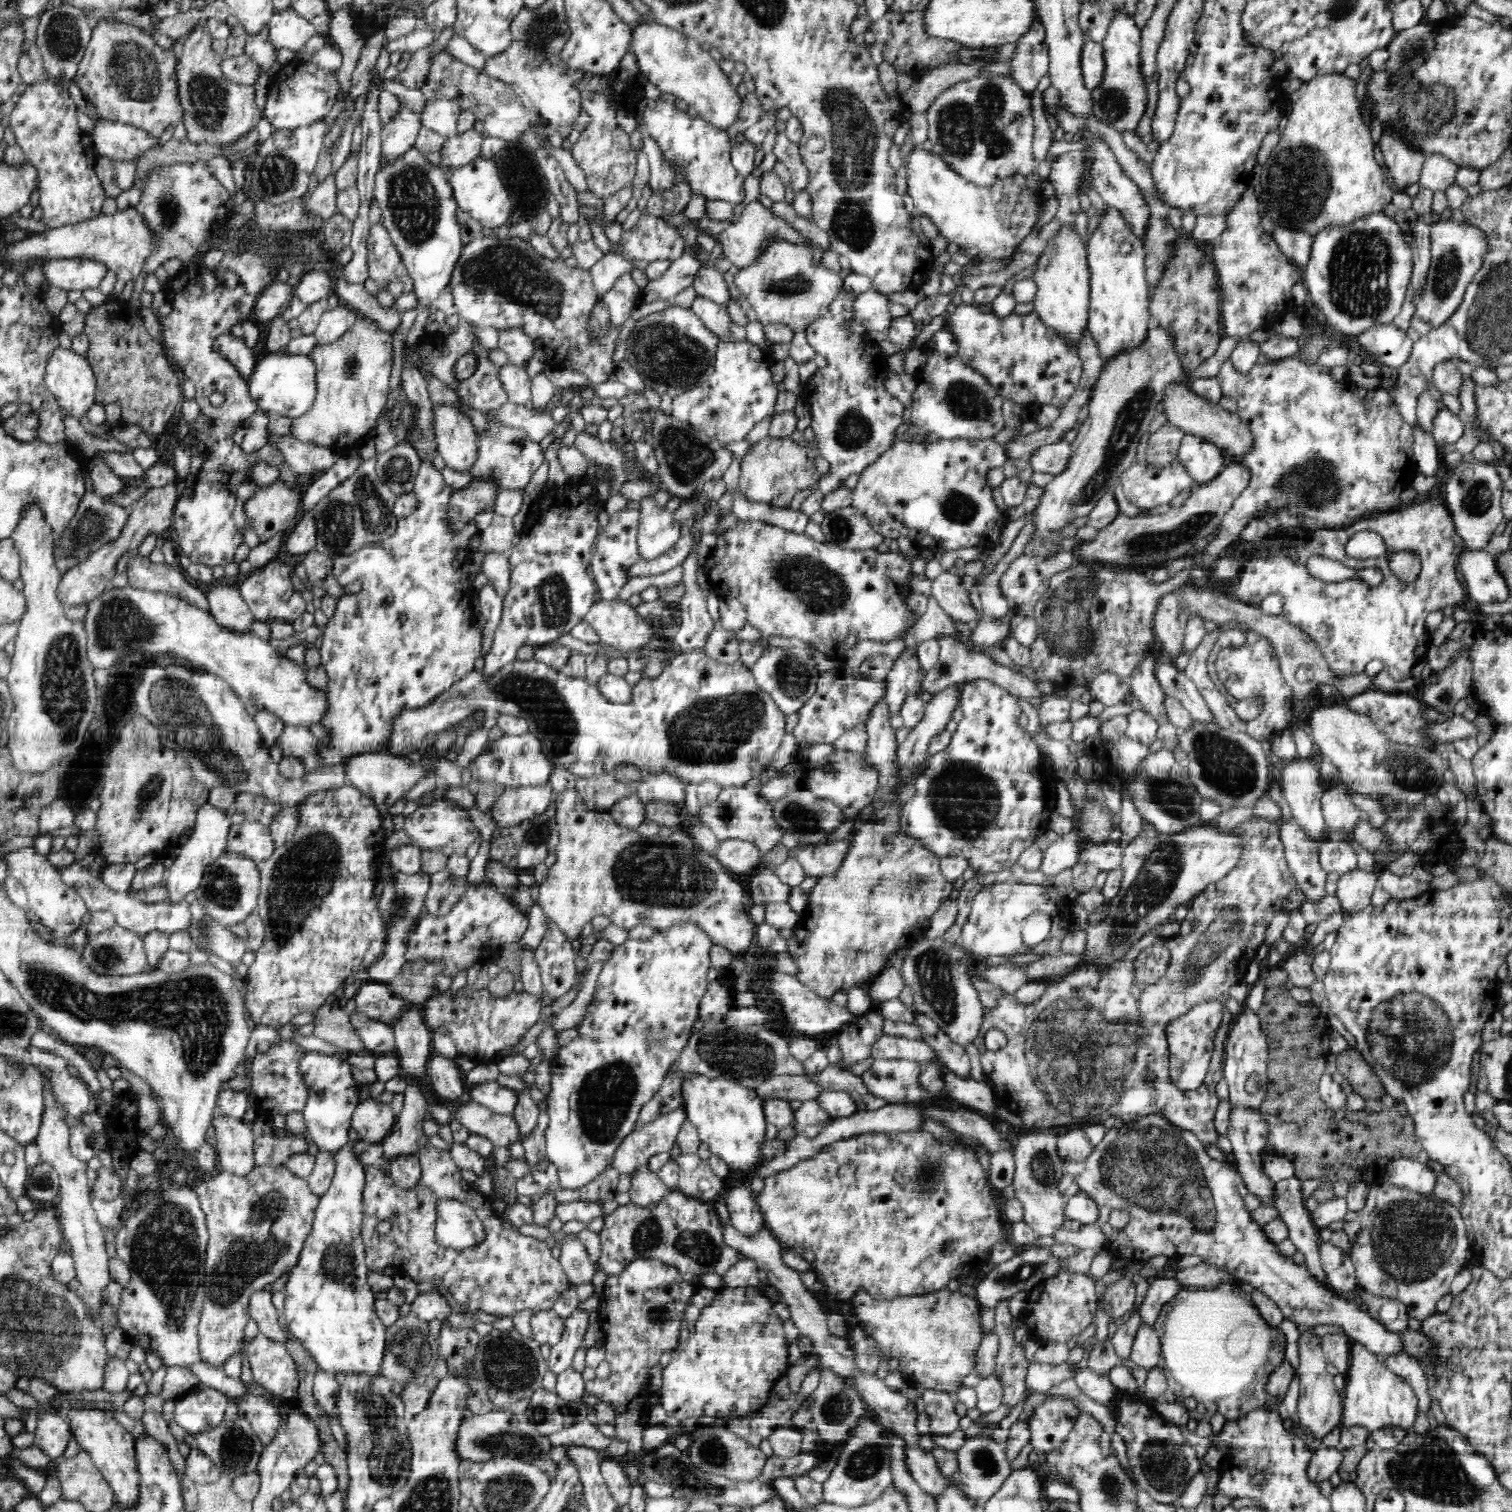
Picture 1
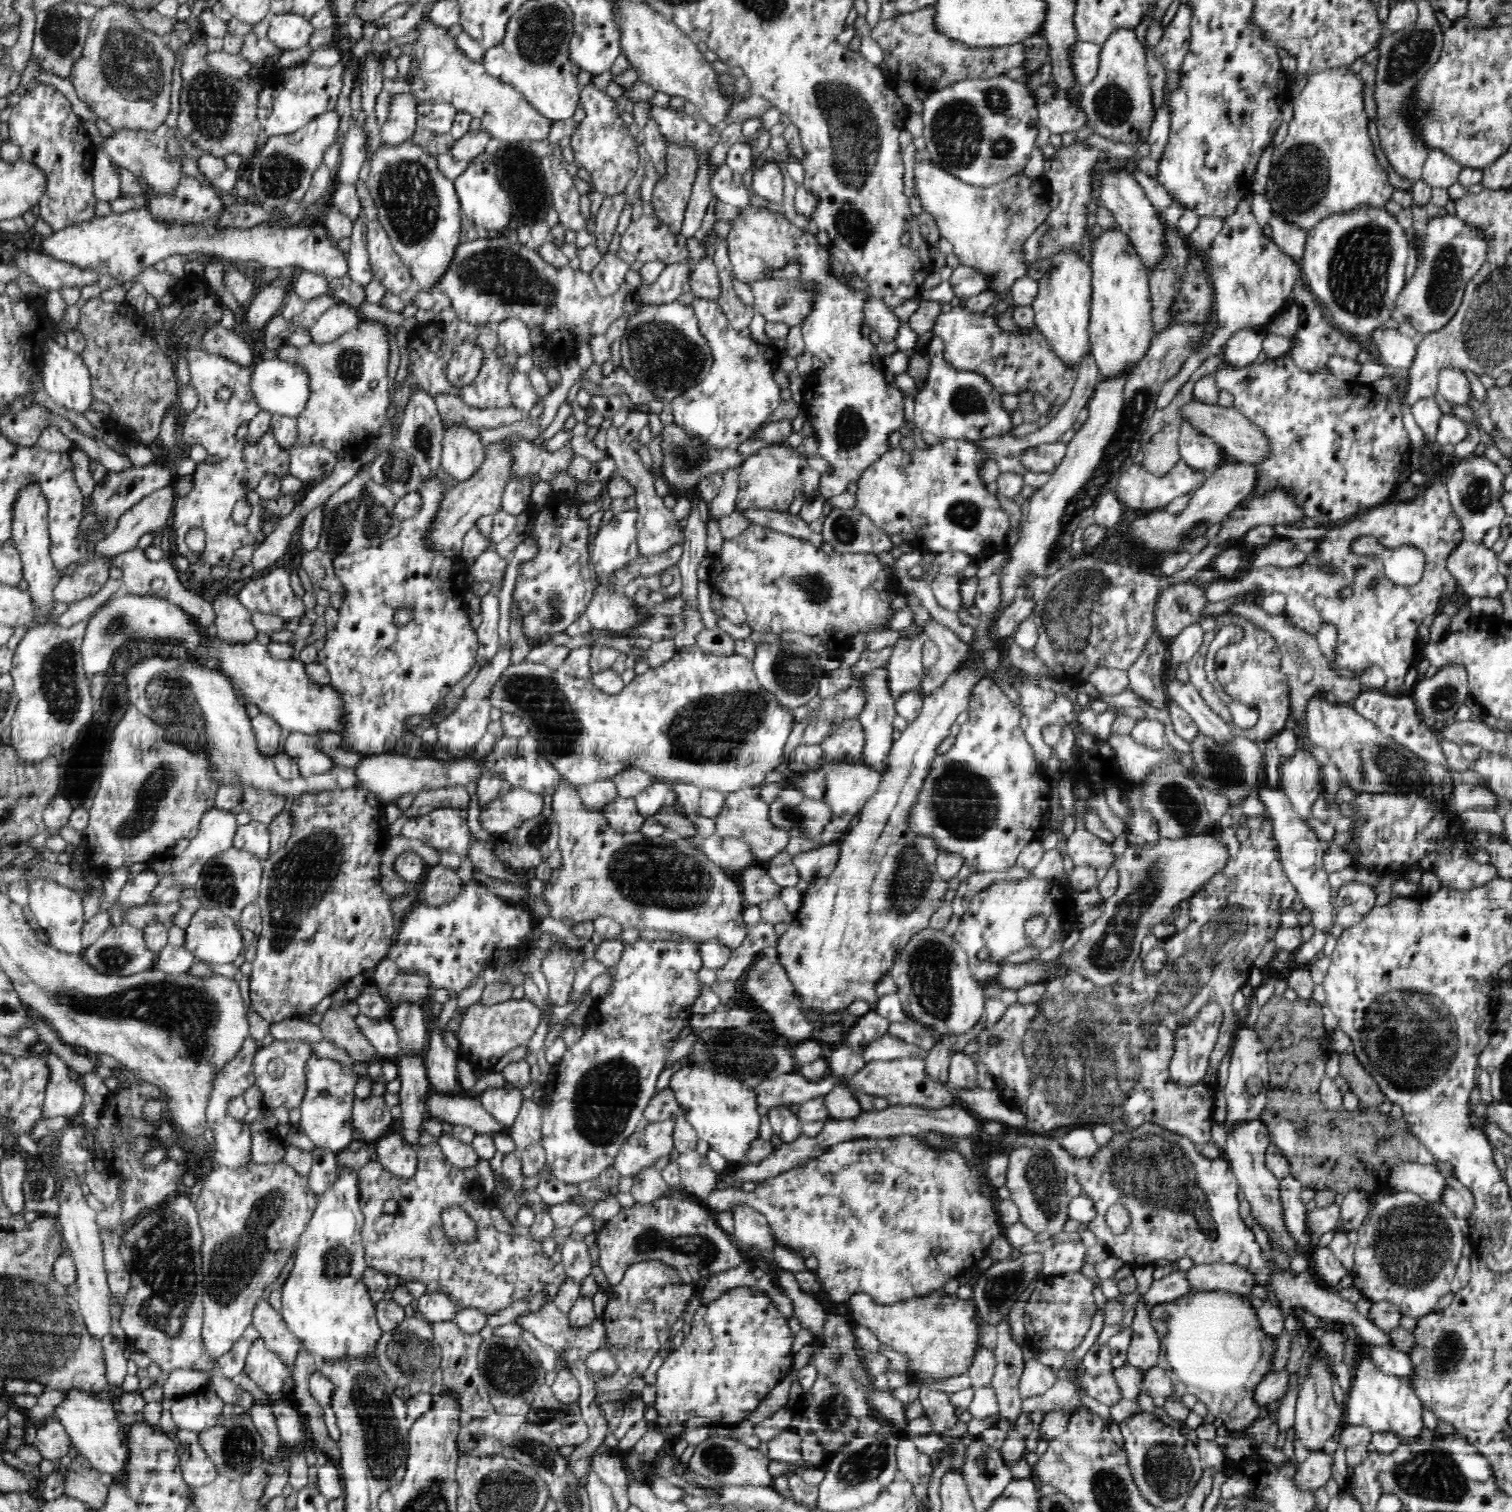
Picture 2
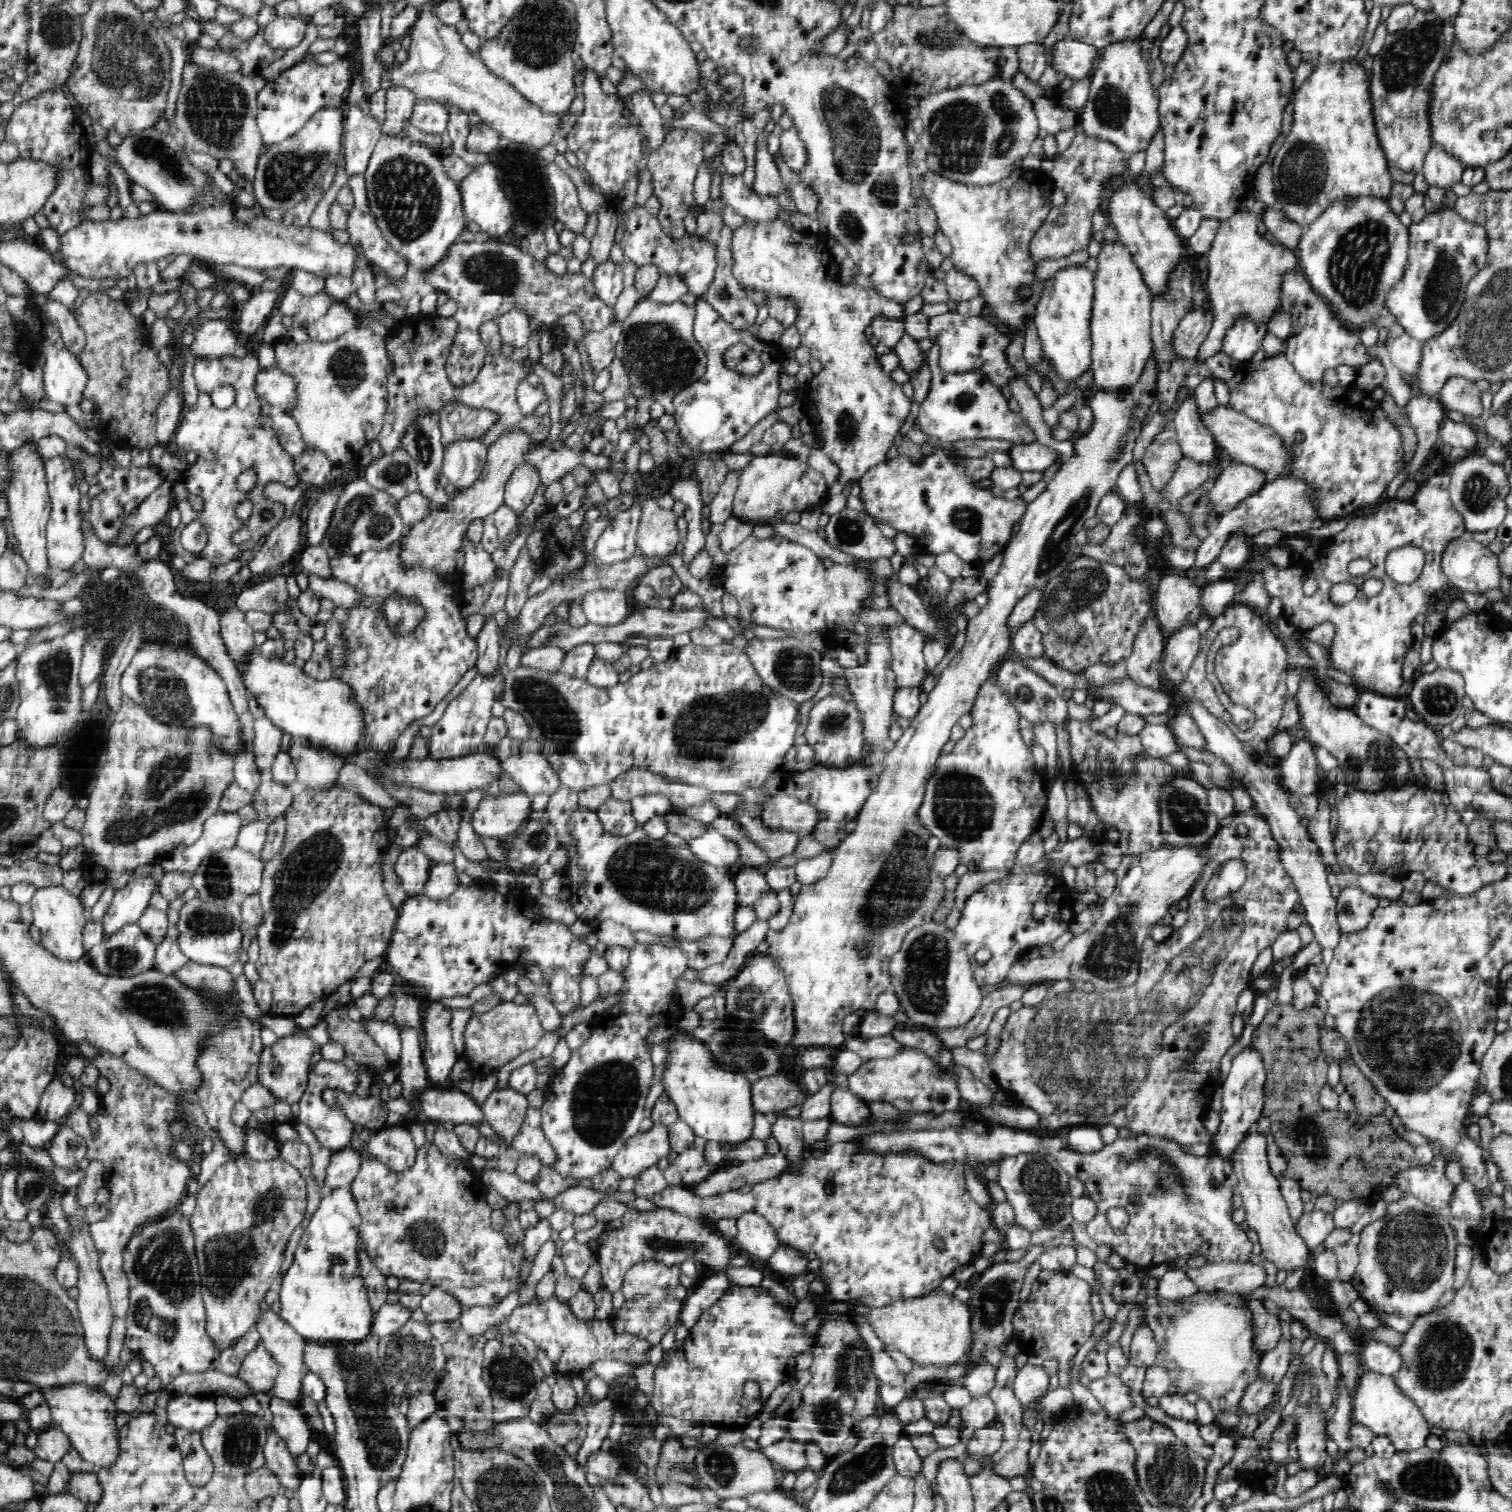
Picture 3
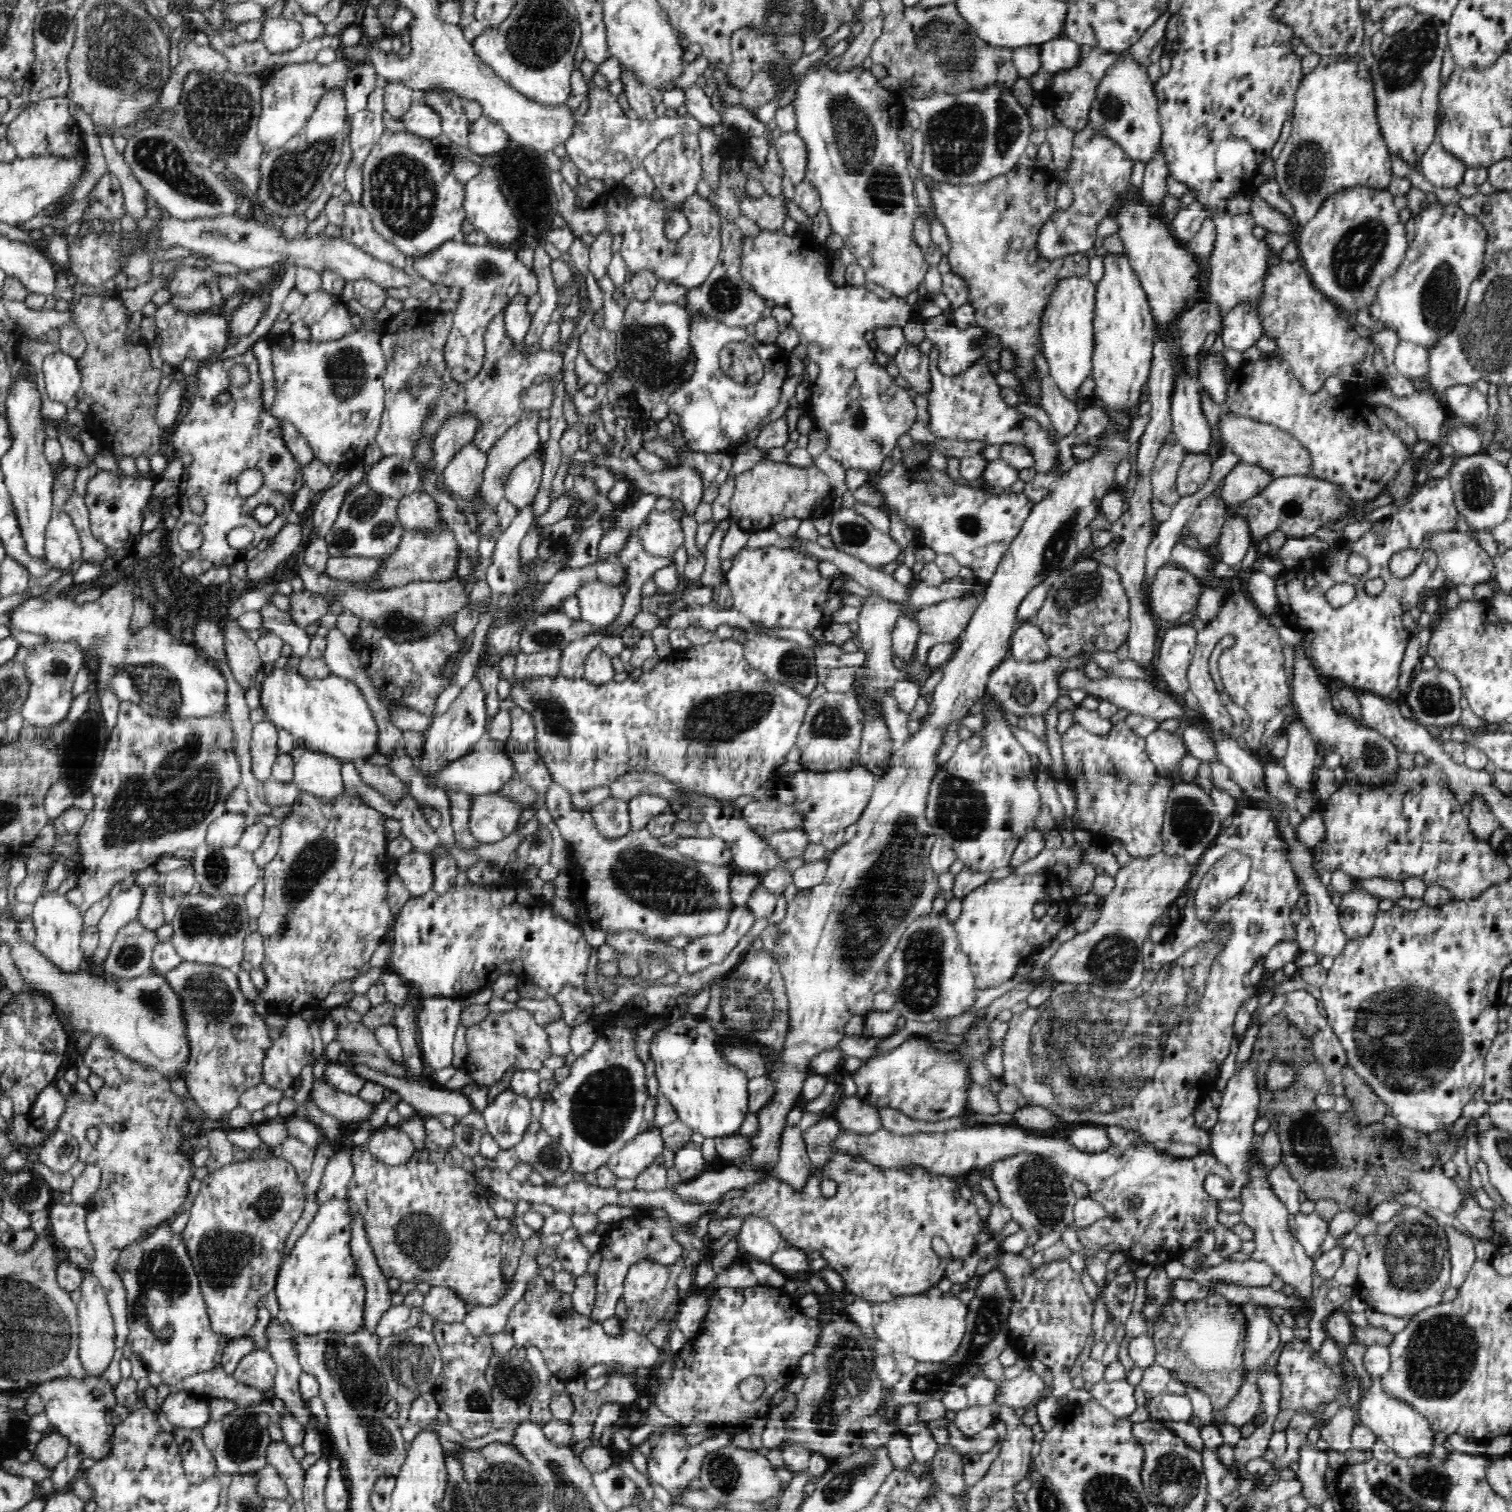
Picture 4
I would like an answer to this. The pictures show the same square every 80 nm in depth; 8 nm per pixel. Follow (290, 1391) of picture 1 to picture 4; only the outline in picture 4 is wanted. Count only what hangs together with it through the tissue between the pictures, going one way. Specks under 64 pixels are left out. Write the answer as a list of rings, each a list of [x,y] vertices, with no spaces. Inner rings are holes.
[[[257,1349],[242,1358],[232,1375],[244,1385],[271,1394],[276,1371],[277,1364],[270,1351]]]

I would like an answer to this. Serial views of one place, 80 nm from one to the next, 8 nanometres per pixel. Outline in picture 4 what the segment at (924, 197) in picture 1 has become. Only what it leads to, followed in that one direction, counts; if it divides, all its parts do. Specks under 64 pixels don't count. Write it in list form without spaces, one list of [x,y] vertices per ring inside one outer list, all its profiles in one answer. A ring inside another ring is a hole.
[[[1017,164],[1012,171],[997,176],[988,183],[972,183],[954,185],[948,181],[933,181],[930,195],[932,208],[940,219],[949,237],[950,251],[947,254],[951,271],[957,274],[968,285],[967,303],[975,312],[975,322],[982,328],[1001,337],[1002,350],[1011,350],[1016,359],[1016,367],[1012,370],[1019,378],[1023,388],[1023,396],[1033,400],[1035,405],[1040,399],[1040,375],[1034,365],[1034,356],[1042,349],[1039,338],[1039,317],[1047,297],[1055,288],[1055,282],[1067,275],[1087,275],[1089,258],[1086,253],[1075,253],[1074,256],[1060,257],[1054,261],[1040,257],[1036,249],[1036,240],[1042,226],[1050,220],[1056,207],[1056,192],[1060,188],[1060,180],[1054,172],[1046,168]]]

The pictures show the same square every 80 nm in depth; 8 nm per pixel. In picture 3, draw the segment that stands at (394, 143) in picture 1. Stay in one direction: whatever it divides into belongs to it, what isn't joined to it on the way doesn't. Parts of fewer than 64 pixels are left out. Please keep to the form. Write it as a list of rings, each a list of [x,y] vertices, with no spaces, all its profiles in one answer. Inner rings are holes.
[[[392,86],[386,92],[385,116],[380,129],[387,135],[400,135],[409,123],[414,105],[418,102],[414,92],[402,86]]]

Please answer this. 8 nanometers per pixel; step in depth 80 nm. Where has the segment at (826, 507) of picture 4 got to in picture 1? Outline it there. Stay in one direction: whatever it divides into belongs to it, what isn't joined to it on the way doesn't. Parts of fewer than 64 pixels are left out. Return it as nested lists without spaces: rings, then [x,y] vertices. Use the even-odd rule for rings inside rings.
[[[767,436],[752,444],[741,461],[739,490],[744,499],[772,507],[790,508],[794,495],[817,484],[817,470],[808,457],[809,449],[790,437]]]

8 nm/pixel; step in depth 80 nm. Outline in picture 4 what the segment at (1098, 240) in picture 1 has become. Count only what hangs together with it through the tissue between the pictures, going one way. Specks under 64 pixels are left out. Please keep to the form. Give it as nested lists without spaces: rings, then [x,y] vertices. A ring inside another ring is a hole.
[[[1108,254],[1104,258],[1104,278],[1097,284],[1095,295],[1093,399],[1101,399],[1110,407],[1129,411],[1137,405],[1139,390],[1148,383],[1154,348],[1152,308],[1127,256]]]

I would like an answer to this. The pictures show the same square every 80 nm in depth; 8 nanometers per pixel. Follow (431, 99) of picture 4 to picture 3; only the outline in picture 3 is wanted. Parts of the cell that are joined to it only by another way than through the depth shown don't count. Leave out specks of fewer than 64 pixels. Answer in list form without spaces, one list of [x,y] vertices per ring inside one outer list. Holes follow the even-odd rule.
[[[448,103],[444,104],[449,112],[447,122],[447,133],[453,142],[453,153],[458,154],[472,167],[482,165],[487,161],[487,158],[481,157],[474,153],[470,153],[466,149],[466,138],[471,130],[470,121],[468,119],[469,113],[466,111],[460,111],[458,107]]]

